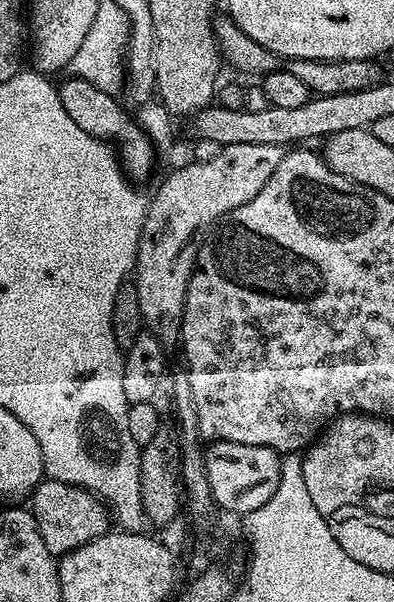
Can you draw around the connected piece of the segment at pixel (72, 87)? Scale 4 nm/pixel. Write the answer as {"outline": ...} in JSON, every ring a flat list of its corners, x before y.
{"outline":[[71,76,64,84,58,85,61,106,65,106,65,114,85,130,85,134,93,134,99,140,117,143,117,155,120,165,132,177,147,176,151,172,151,159,154,158,156,149,153,141,142,127,134,119,127,117,127,112,118,104,116,97,106,93,103,89,98,89,93,82,85,81,81,77]]}

